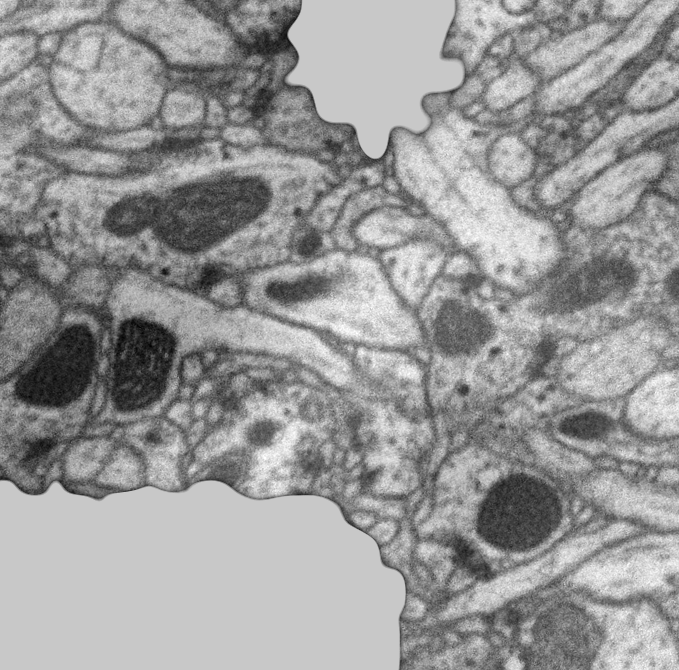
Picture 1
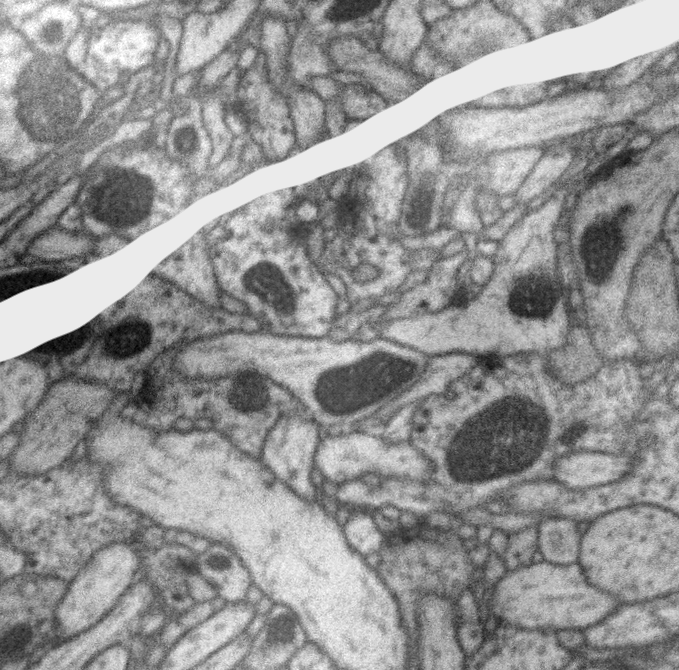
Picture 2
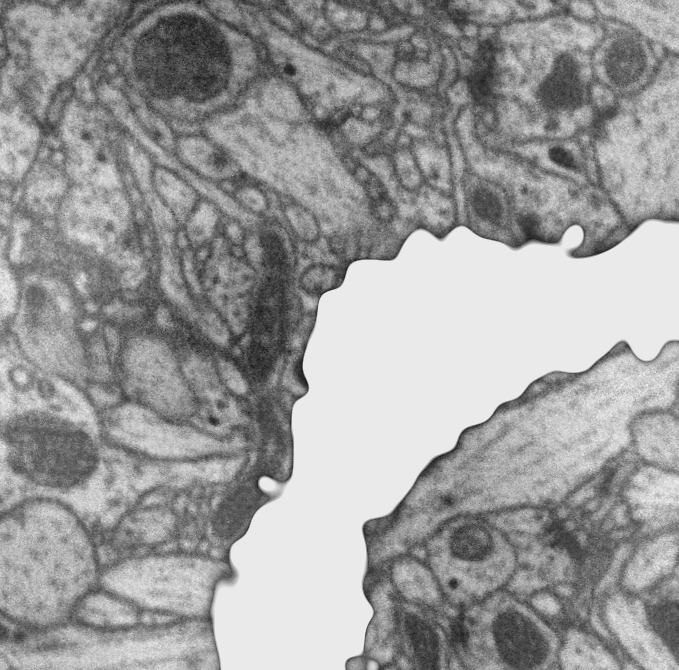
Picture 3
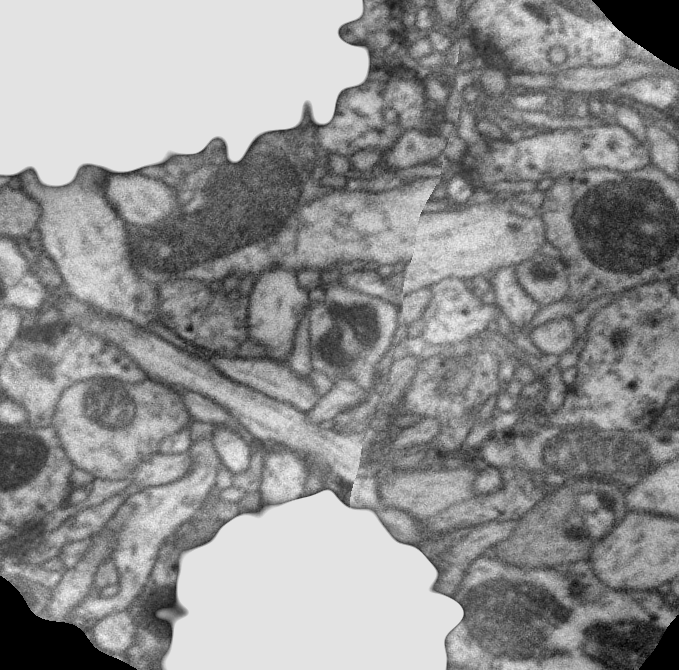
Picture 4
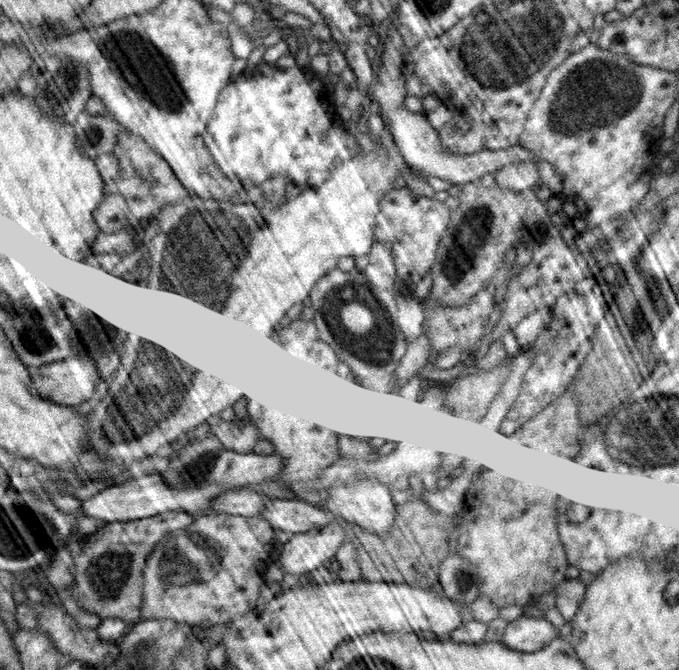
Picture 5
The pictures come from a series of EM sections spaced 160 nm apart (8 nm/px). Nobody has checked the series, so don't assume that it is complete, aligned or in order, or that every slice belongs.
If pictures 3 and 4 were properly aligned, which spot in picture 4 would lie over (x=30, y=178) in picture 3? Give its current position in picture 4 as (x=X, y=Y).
(x=678, y=406)

